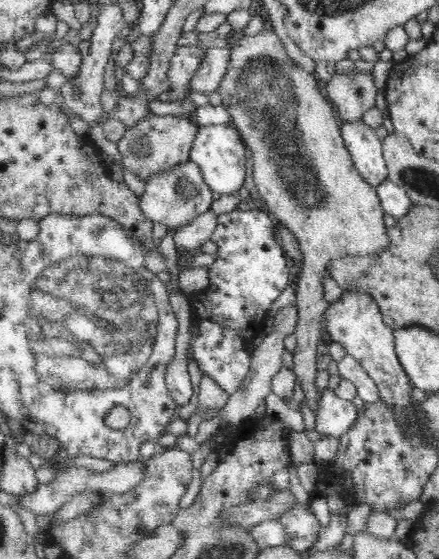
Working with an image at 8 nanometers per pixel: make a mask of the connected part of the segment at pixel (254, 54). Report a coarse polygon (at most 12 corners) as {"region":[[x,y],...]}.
{"region":[[267,24],[217,90],[298,240],[293,371],[316,413],[322,275],[389,243],[333,104]]}

